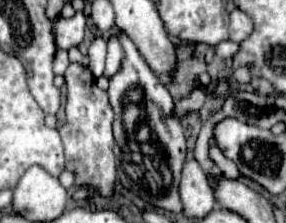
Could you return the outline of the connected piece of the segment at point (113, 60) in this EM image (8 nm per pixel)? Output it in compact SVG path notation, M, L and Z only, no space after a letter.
M111 37L109 39L109 51L107 51L107 65L105 65L105 77L111 77L119 71L121 67L121 59L123 59L123 47L119 43L119 37Z

